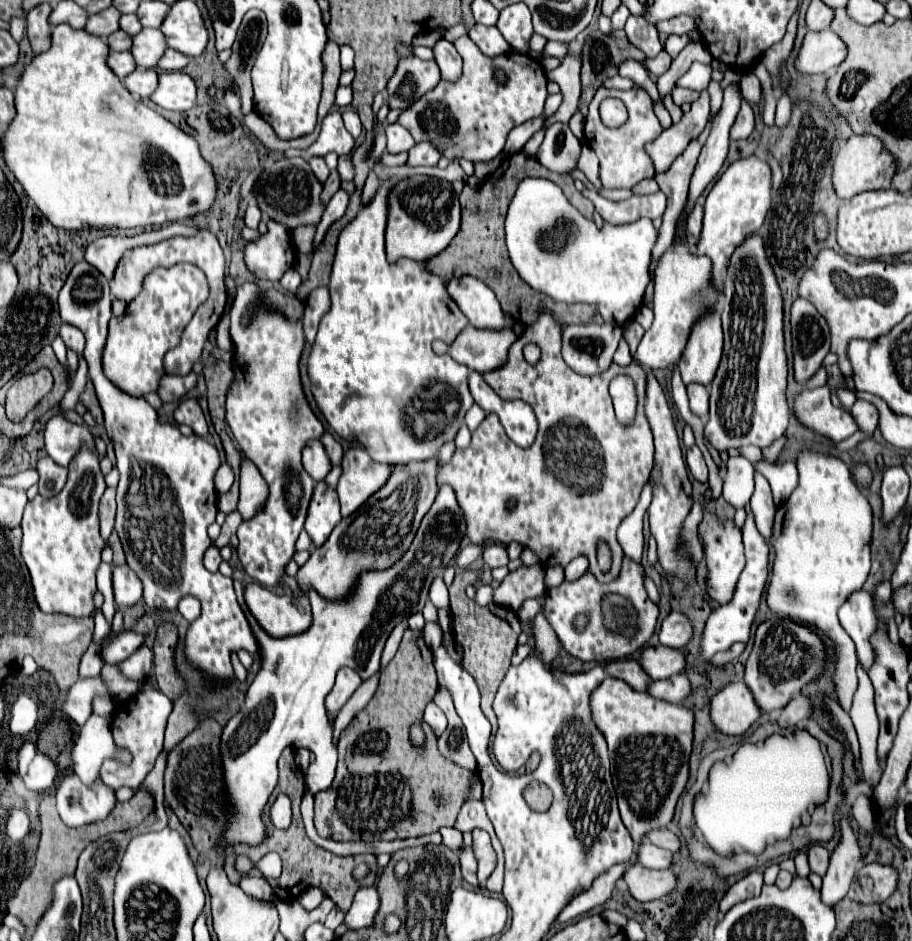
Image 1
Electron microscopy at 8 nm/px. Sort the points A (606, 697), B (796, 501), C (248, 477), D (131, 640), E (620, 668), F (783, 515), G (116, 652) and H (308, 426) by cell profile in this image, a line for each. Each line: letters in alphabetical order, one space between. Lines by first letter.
A
B F
C
D G
E
H

